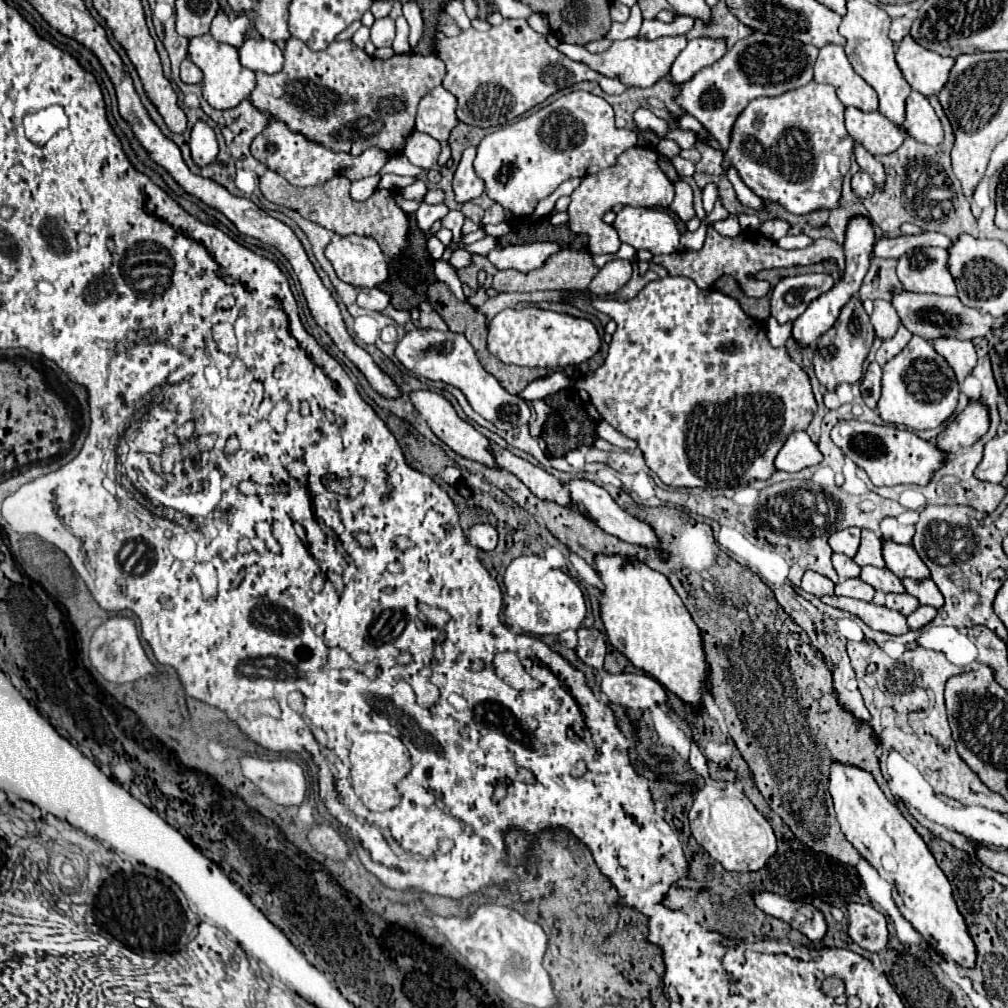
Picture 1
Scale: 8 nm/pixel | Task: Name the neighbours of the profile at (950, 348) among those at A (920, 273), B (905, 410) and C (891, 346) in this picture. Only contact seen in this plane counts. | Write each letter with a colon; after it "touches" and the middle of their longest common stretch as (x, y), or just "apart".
A: apart
B: touches (945, 360)
C: apart

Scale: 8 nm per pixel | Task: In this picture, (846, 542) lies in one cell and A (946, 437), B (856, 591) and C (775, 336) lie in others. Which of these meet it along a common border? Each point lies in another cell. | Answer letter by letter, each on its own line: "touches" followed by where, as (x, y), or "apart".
A: apart
B: apart
C: apart

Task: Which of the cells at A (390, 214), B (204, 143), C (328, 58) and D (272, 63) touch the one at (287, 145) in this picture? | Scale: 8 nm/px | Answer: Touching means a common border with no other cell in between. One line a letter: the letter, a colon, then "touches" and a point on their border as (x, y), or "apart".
A: touches (306, 186)
B: apart
C: touches (328, 147)
D: apart

